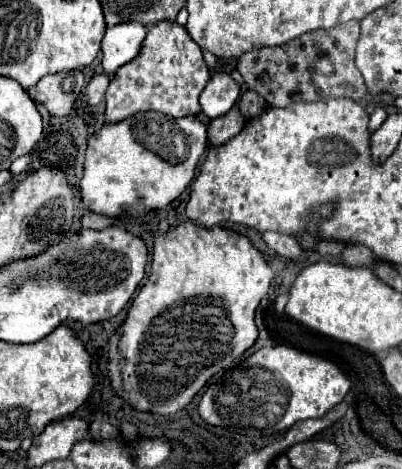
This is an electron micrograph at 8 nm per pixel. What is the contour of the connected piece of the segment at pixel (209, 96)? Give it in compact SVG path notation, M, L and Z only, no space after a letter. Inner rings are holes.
M215 72L201 92L201 108L209 118L227 114L239 98L239 84L225 72Z

